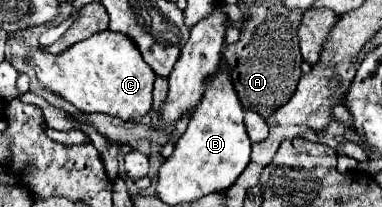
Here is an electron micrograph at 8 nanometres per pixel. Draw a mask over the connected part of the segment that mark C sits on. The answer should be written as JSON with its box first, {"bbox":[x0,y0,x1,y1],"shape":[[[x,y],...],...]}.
{"bbox":[27,33,155,121],"shape":[[[95,33],[89,39],[75,43],[59,57],[53,57],[37,47],[29,55],[27,65],[35,69],[37,79],[45,89],[57,93],[83,113],[105,113],[119,117],[121,121],[135,121],[151,111],[155,73],[143,61],[133,41],[129,41],[129,37],[121,37],[121,33]]]}

